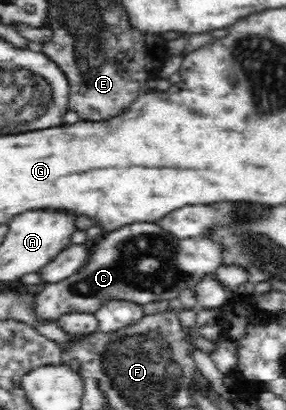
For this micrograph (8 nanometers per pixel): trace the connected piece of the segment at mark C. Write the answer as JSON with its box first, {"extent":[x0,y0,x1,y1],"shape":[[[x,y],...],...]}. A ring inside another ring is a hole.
{"extent":[30,222,225,322],"shape":[[[136,222],[105,233],[80,272],[58,283],[44,283],[42,292],[33,296],[30,311],[39,322],[52,322],[68,313],[92,314],[112,300],[140,306],[162,300],[170,302],[183,289],[193,290],[224,265],[225,246],[215,236],[212,240],[210,236],[176,238],[152,222]]]}

